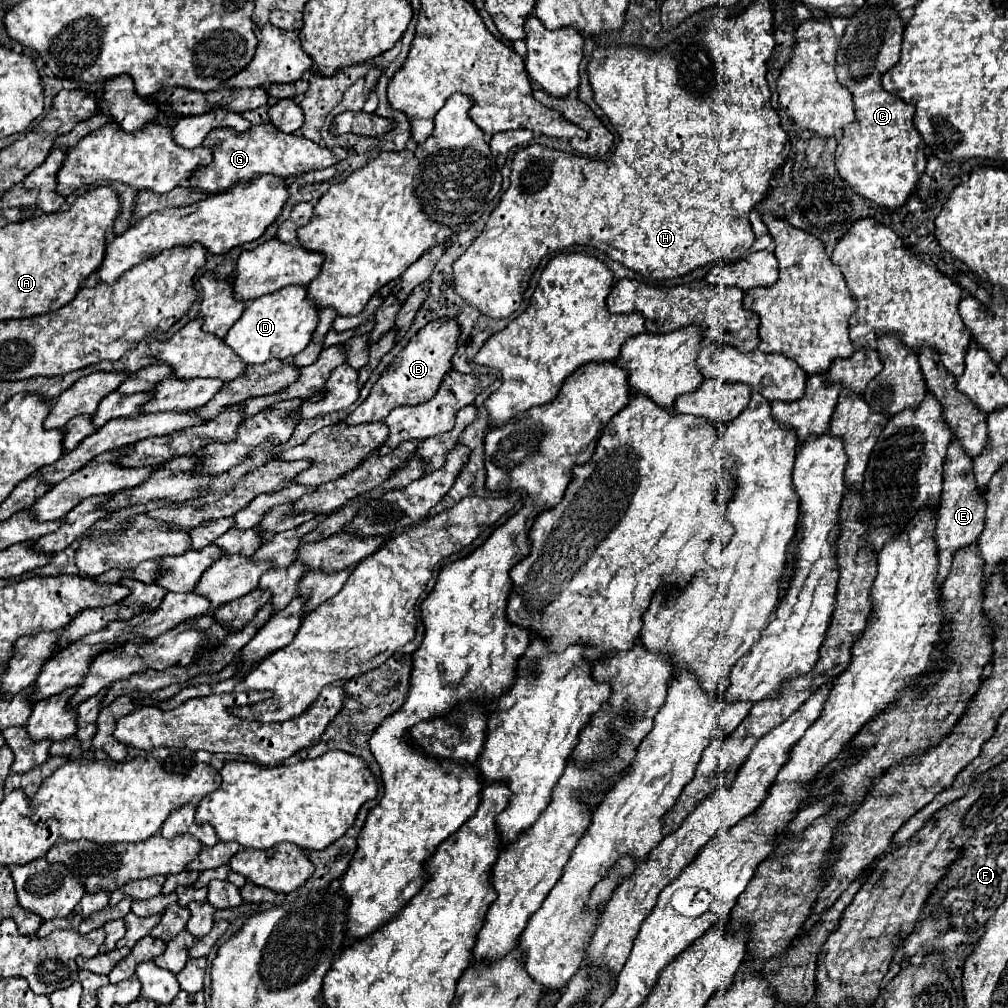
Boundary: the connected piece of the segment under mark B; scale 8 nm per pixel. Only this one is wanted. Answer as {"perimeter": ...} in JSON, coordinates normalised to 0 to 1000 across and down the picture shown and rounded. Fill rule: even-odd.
{"perimeter":[[[434,316],[424,320],[396,352],[390,356],[390,362],[376,374],[376,378],[370,382],[366,394],[342,416],[344,422],[356,422],[366,418],[380,418],[392,404],[398,402],[416,402],[426,398],[439,374],[447,368],[447,356],[453,348],[453,336],[455,336],[455,320],[451,316]]]}

